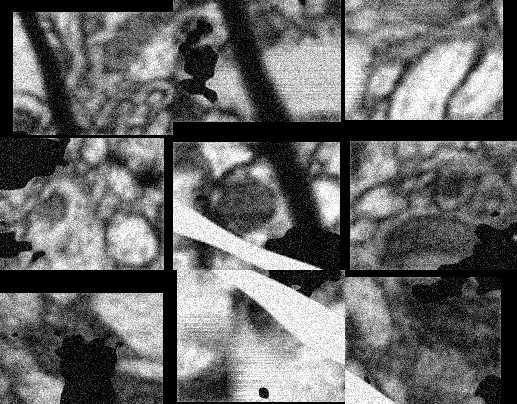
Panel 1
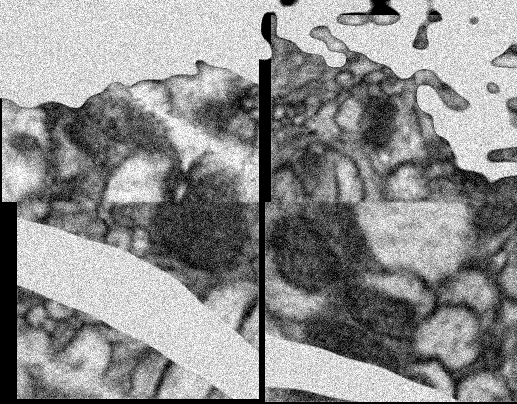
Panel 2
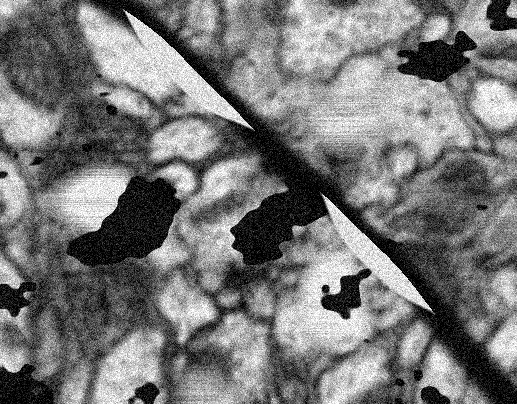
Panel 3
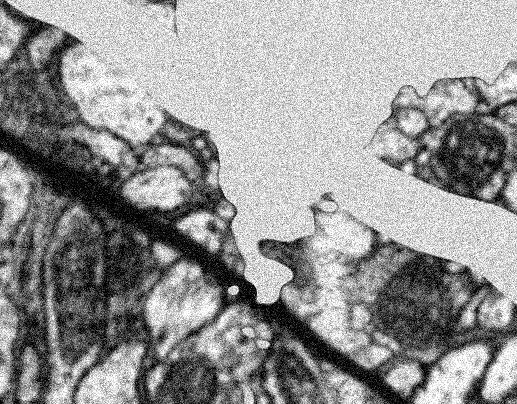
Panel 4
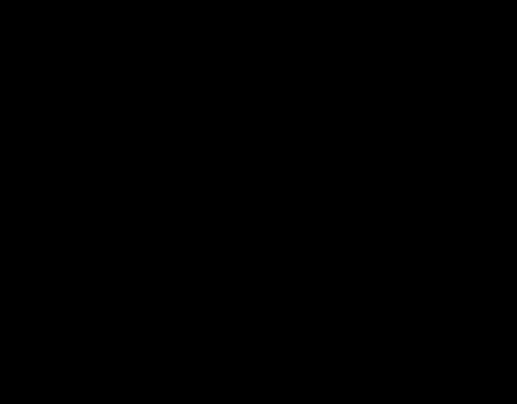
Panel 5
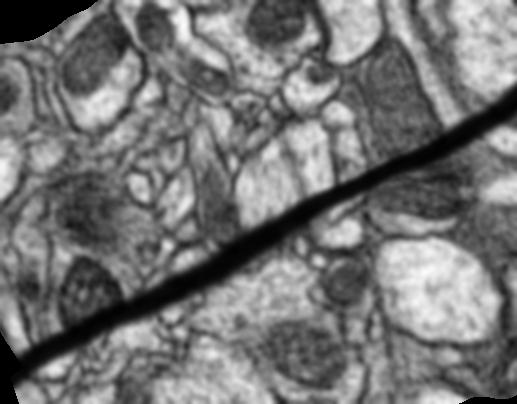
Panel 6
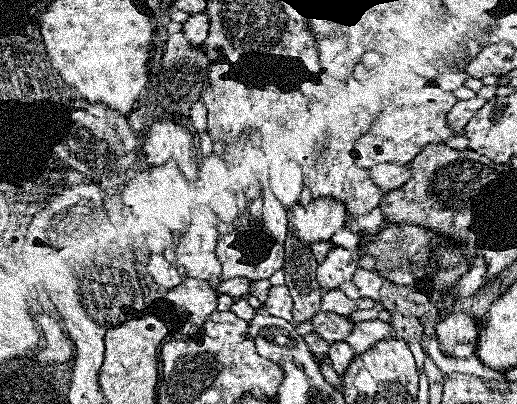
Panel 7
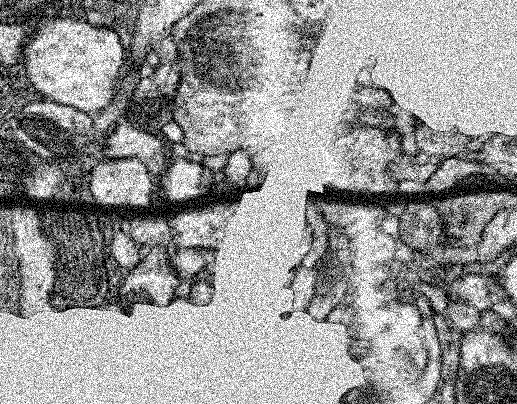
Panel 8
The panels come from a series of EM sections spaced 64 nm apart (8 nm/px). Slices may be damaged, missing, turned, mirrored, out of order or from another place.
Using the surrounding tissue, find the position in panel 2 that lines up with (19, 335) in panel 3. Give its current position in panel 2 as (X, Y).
(33, 140)

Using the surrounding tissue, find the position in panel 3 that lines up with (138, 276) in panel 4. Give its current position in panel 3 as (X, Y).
(138, 273)

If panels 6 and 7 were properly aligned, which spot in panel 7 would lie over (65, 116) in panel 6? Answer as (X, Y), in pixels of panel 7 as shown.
(418, 373)

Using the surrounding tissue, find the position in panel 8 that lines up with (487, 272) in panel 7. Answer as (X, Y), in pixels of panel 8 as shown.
(493, 244)

